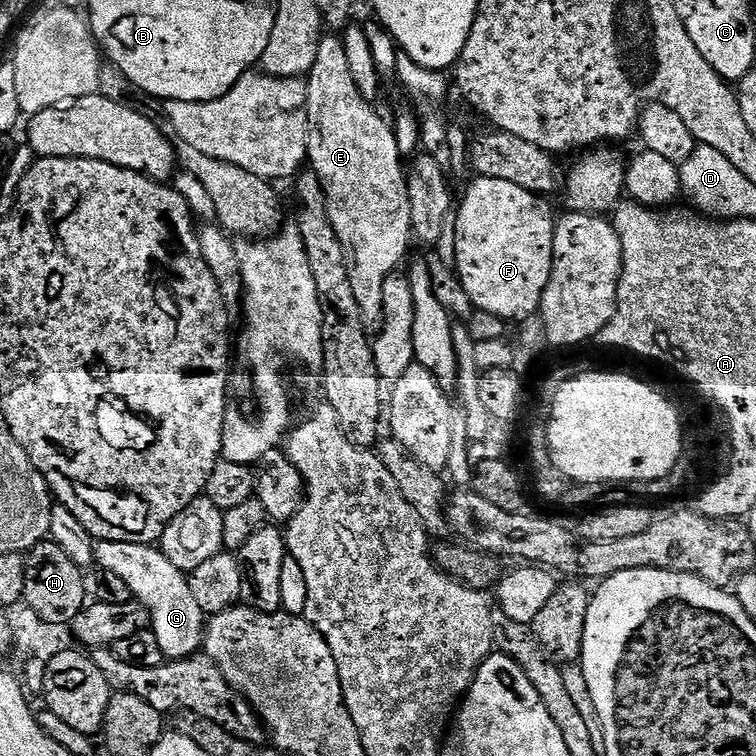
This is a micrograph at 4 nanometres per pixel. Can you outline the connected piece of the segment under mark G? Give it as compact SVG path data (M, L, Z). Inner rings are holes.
M101 540L96 544L96 564L103 571L118 574L118 578L130 586L133 597L148 611L150 631L158 638L164 657L168 660L187 660L203 649L206 613L190 591L188 576L174 566L174 562L170 562L159 547Z

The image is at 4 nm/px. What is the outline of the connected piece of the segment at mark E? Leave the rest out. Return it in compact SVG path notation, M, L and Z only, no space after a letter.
M328 34L318 46L318 58L308 71L306 80L306 123L308 126L308 158L311 171L318 174L322 190L326 194L326 210L330 214L330 226L338 234L348 253L348 273L354 298L358 301L360 313L366 318L383 317L382 288L386 278L397 271L408 252L408 243L413 243L410 198L406 164L398 150L393 125L388 124L375 112L373 105L358 90L354 77L350 74L350 62L346 58L346 46L336 34Z

